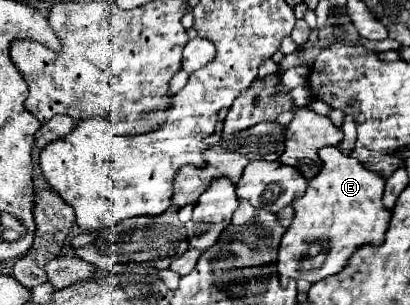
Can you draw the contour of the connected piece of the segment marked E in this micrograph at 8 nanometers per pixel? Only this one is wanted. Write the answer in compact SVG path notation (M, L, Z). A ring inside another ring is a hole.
M335 147L319 149L319 159L323 161L323 169L307 181L305 193L291 203L295 215L281 239L277 259L281 283L287 283L287 279L307 279L315 283L339 273L357 247L365 243L383 243L389 227L391 211L383 209L381 201L385 187L383 175L367 169ZM303 243L307 243L305 251ZM313 243L319 243L317 253Z

